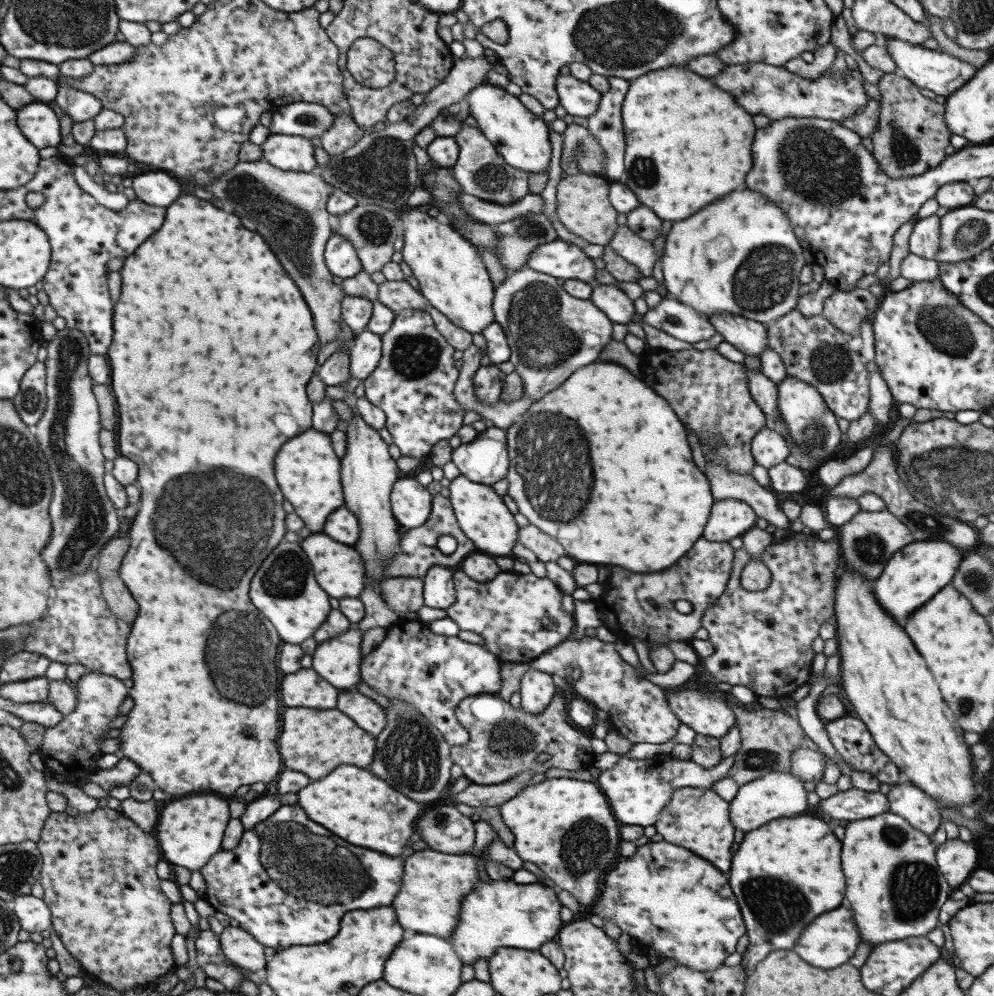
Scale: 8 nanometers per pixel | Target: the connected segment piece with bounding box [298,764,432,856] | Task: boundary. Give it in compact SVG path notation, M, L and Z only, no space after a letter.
M352 764L338 766L326 778L308 784L298 792L298 804L306 810L308 818L322 824L336 836L348 840L350 844L372 848L388 856L400 856L406 840L414 834L416 820L420 812L432 804L414 802L404 794L390 788L384 780L374 776L364 768Z

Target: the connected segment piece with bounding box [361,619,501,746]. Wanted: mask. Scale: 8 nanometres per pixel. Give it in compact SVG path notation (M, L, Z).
M422 620L399 621L387 627L382 643L361 662L361 680L390 699L402 699L428 718L450 746L463 745L469 732L454 718L460 700L501 689L500 658L457 636L434 634Z

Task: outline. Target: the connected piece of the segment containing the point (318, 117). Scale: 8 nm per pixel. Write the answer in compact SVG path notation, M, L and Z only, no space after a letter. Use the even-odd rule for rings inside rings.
M300 102L277 108L272 114L271 134L321 138L332 125L335 115L323 105Z

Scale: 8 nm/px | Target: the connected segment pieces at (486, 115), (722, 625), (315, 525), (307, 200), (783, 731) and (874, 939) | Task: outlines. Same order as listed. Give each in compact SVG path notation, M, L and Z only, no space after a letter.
M483 82L470 91L469 104L470 114L478 122L477 128L492 142L506 164L534 174L549 169L552 147L548 126L541 116L527 110L518 97L508 94L504 87Z
M792 530L782 543L771 543L761 554L763 563L771 573L771 584L766 590L754 593L742 588L740 580L742 569L751 559L751 554L744 547L735 550L726 590L701 618L701 626L708 630L708 641L712 642L714 652L708 657L700 658L700 663L704 672L708 672L716 683L746 686L757 697L770 696L781 700L810 682L812 670L820 660L812 649L812 644L819 637L820 626L834 619L836 584L841 573L842 558L838 536L832 539L822 541L816 532L813 538L800 540L797 532Z
M316 429L305 430L300 436L286 442L276 456L276 480L282 494L292 502L296 514L304 520L306 528L320 532L326 518L340 506L344 506L342 494L341 458L334 452L331 436Z
M263 160L239 161L232 170L207 186L216 198L228 200L228 208L236 210L236 216L254 220L256 230L268 238L266 244L272 248L272 252L276 252L276 258L288 276L292 276L304 300L308 302L308 308L312 310L320 348L337 340L337 332L343 323L341 304L346 294L340 285L332 281L333 274L326 266L323 255L327 240L333 234L333 217L327 211L333 186L314 172L280 170Z
M727 693L719 697L724 697L730 703L741 732L741 748L736 752L733 768L728 777L732 777L740 786L766 776L769 772L789 772L792 753L802 746L805 737L799 721L784 711L768 708L750 713L742 704L729 699Z
M890 810L872 818L848 822L846 825L846 838L842 840L842 868L844 868L844 874L846 874L846 902L848 902L848 908L852 908L852 912L854 912L856 926L860 928L860 936L862 936L864 942L882 944L895 940L907 939L911 936L926 935L928 932L934 930L936 926L939 926L938 912L940 912L942 904L951 898L954 888L952 888L944 878L942 871L939 869L935 855L936 847L930 837L921 830L914 828L905 818L902 818L902 816Z

